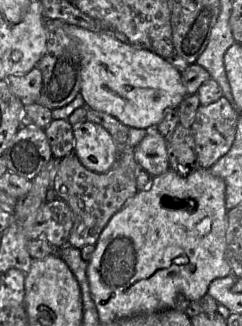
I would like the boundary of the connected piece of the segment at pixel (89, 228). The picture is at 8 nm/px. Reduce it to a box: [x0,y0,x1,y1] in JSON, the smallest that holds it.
[52,153,139,249]

